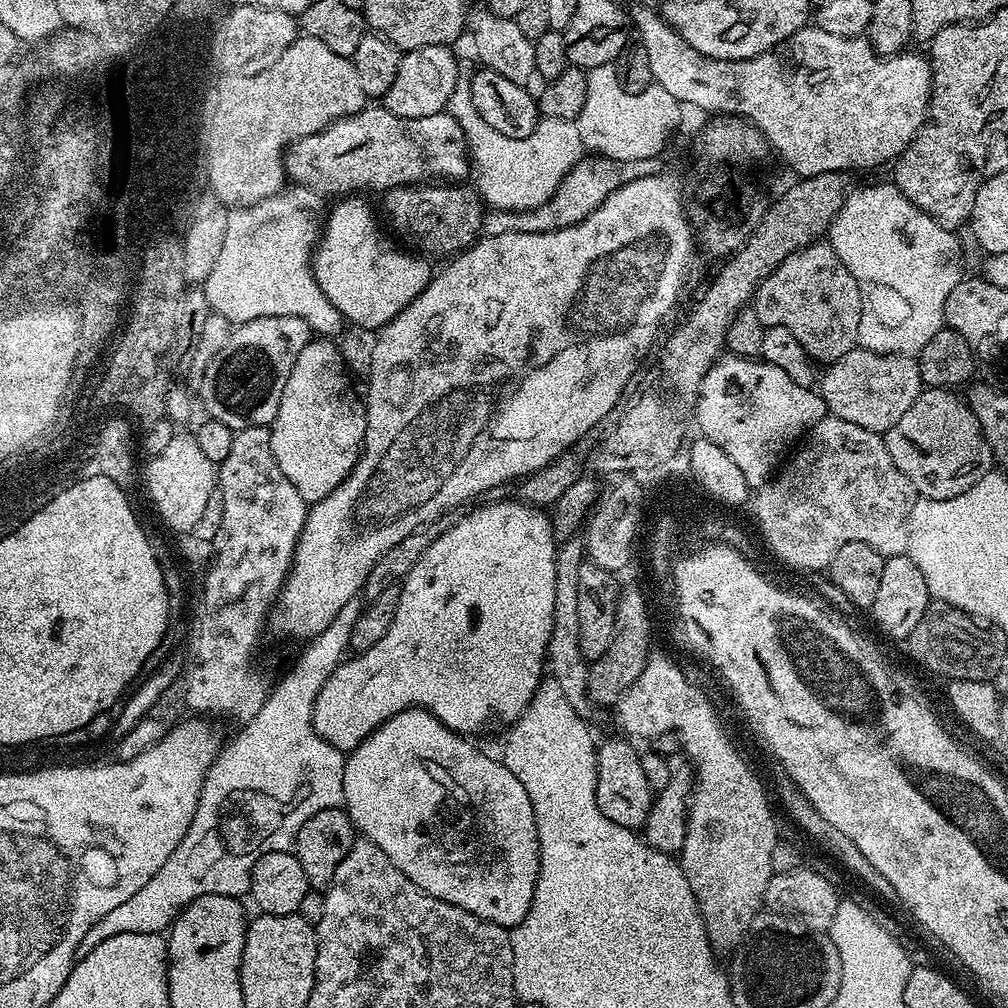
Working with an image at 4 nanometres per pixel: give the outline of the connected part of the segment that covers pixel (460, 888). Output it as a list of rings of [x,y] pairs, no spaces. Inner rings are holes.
[[[406,708],[394,713],[390,719],[382,721],[359,746],[347,753],[342,778],[343,807],[352,819],[352,826],[357,833],[374,842],[374,846],[378,846],[378,850],[382,850],[382,854],[386,854],[386,858],[390,858],[390,862],[394,862],[394,866],[398,866],[398,870],[402,870],[402,874],[410,878],[410,882],[426,890],[426,894],[442,902],[450,902],[478,918],[511,930],[522,922],[522,918],[526,918],[526,914],[532,908],[534,886],[540,869],[540,847],[536,834],[534,808],[530,806],[530,794],[526,794],[526,786],[522,786],[522,782],[518,782],[518,778],[510,774],[507,766],[497,757],[495,760],[494,757],[479,752],[468,740],[471,739],[465,738],[459,732],[451,732],[441,720],[434,718],[434,714],[430,714],[424,708]]]

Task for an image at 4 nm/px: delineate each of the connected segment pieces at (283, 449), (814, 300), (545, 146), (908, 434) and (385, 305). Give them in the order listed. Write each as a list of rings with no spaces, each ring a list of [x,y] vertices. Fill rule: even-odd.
[[[312,338],[306,346],[302,346],[298,358],[294,358],[287,378],[280,385],[278,410],[271,422],[268,437],[268,446],[282,474],[286,474],[286,478],[306,502],[315,502],[328,496],[348,476],[362,451],[366,430],[364,404],[356,401],[356,396],[348,385],[349,373],[346,371],[344,358],[339,347],[332,343],[328,338]]]
[[[810,243],[775,265],[756,287],[754,307],[760,324],[790,330],[821,365],[830,365],[857,347],[858,322],[864,309],[860,283],[848,273],[831,243]]]
[[[461,74],[457,78],[448,99],[447,111],[464,131],[474,176],[476,172],[475,191],[486,198],[487,205],[489,202],[496,208],[494,210],[500,212],[530,212],[543,209],[573,169],[581,163],[580,155],[585,155],[586,149],[578,134],[576,121],[541,118],[537,120],[535,130],[526,134],[526,138],[506,138],[506,134],[498,134],[494,126],[486,126],[486,122],[482,122],[482,114],[474,110],[471,85],[472,81],[467,75]]]
[[[925,387],[902,418],[883,433],[884,448],[894,466],[906,474],[917,497],[925,500],[954,498],[994,468],[992,451],[976,415],[956,394],[947,388]]]
[[[344,198],[331,205],[326,216],[326,223],[322,228],[322,235],[314,249],[314,255],[310,261],[312,275],[316,277],[319,286],[326,299],[340,311],[341,317],[348,320],[360,330],[379,330],[385,324],[389,324],[422,290],[432,279],[433,269],[428,269],[424,260],[415,260],[411,251],[403,247],[395,248],[386,237],[380,233],[376,220],[372,217],[372,208],[360,198]]]

